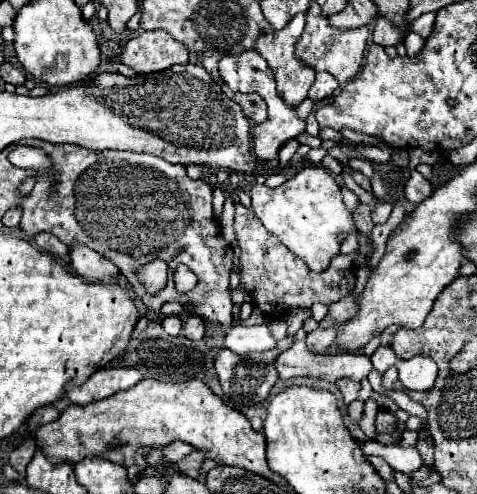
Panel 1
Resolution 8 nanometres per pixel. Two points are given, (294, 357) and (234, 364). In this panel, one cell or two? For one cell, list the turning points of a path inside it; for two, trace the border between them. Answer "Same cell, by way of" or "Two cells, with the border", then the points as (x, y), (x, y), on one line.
Two cells, with the border (279, 380), (278, 372), (274, 367), (276, 356), (282, 351), (289, 349), (295, 341)

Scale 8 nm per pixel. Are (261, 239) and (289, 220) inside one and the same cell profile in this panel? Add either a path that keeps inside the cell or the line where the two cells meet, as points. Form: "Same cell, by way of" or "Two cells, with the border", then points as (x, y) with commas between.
Two cells, with the border (252, 210), (256, 217), (260, 219), (262, 225), (290, 249), (292, 253), (295, 253), (302, 259), (313, 271)

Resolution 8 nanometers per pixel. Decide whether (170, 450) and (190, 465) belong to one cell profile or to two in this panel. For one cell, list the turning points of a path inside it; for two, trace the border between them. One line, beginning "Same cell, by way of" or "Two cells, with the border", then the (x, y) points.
Two cells, with the border (176, 463), (178, 461), (181, 461), (184, 457), (190, 455), (190, 453), (193, 453), (195, 449)

